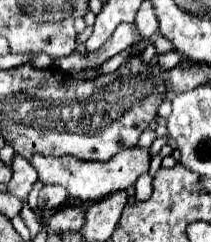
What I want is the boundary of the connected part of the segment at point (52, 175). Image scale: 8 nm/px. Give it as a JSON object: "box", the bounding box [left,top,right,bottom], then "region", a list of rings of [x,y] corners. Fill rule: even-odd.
{"box":[32,147,150,201],"region":[[[130,147],[122,149],[116,157],[110,161],[82,161],[76,157],[42,157],[34,155],[32,165],[38,171],[38,179],[46,185],[64,185],[70,193],[70,197],[76,197],[80,201],[100,201],[102,197],[108,197],[110,193],[134,187],[138,177],[142,173],[148,173],[150,169],[150,149],[142,147]]]}

